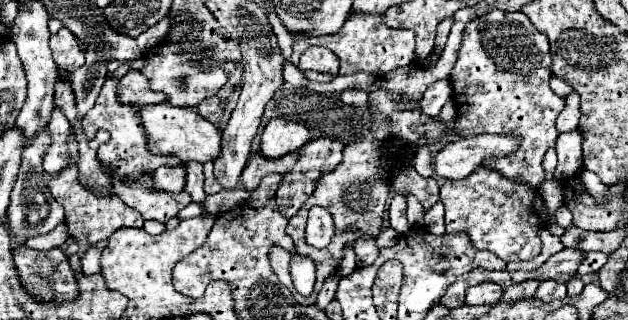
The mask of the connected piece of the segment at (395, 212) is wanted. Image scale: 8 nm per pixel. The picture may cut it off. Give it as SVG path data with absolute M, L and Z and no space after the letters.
M397 194L397 196L391 200L391 204L389 204L389 224L391 224L399 234L405 234L405 232L411 228L411 224L409 224L407 218L405 218L405 208L407 208L407 204L405 204L405 198L403 198L401 194Z

